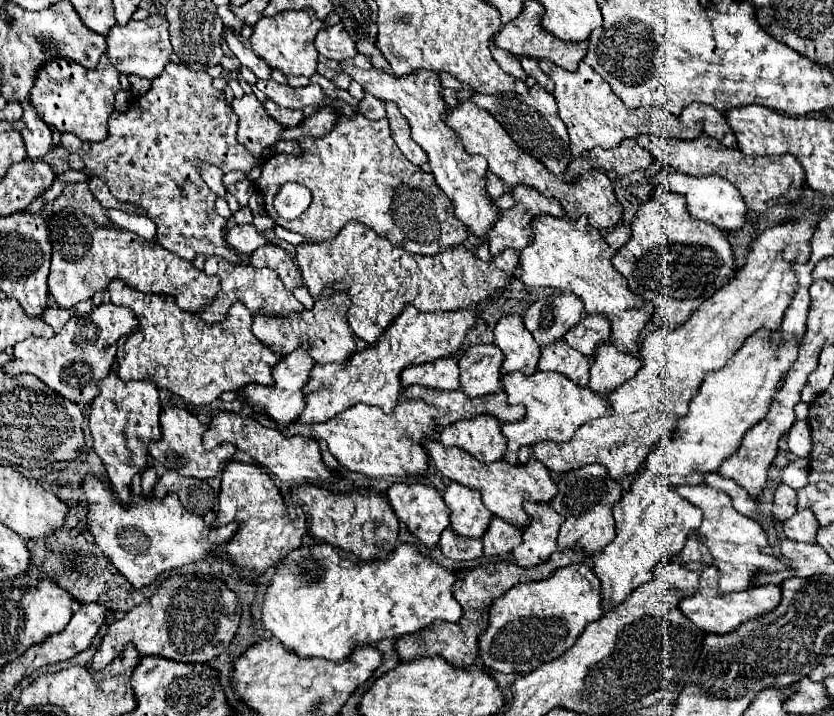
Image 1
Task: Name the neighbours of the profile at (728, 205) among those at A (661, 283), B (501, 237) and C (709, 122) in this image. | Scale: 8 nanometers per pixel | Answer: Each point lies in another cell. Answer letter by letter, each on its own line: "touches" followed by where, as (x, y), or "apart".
A: touches (691, 215)
B: apart
C: apart

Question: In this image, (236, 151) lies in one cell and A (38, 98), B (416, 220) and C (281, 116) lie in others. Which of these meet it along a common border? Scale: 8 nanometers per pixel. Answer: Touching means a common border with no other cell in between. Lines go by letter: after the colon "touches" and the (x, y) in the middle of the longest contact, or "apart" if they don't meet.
A: touches (91, 141)
B: touches (260, 172)
C: apart

